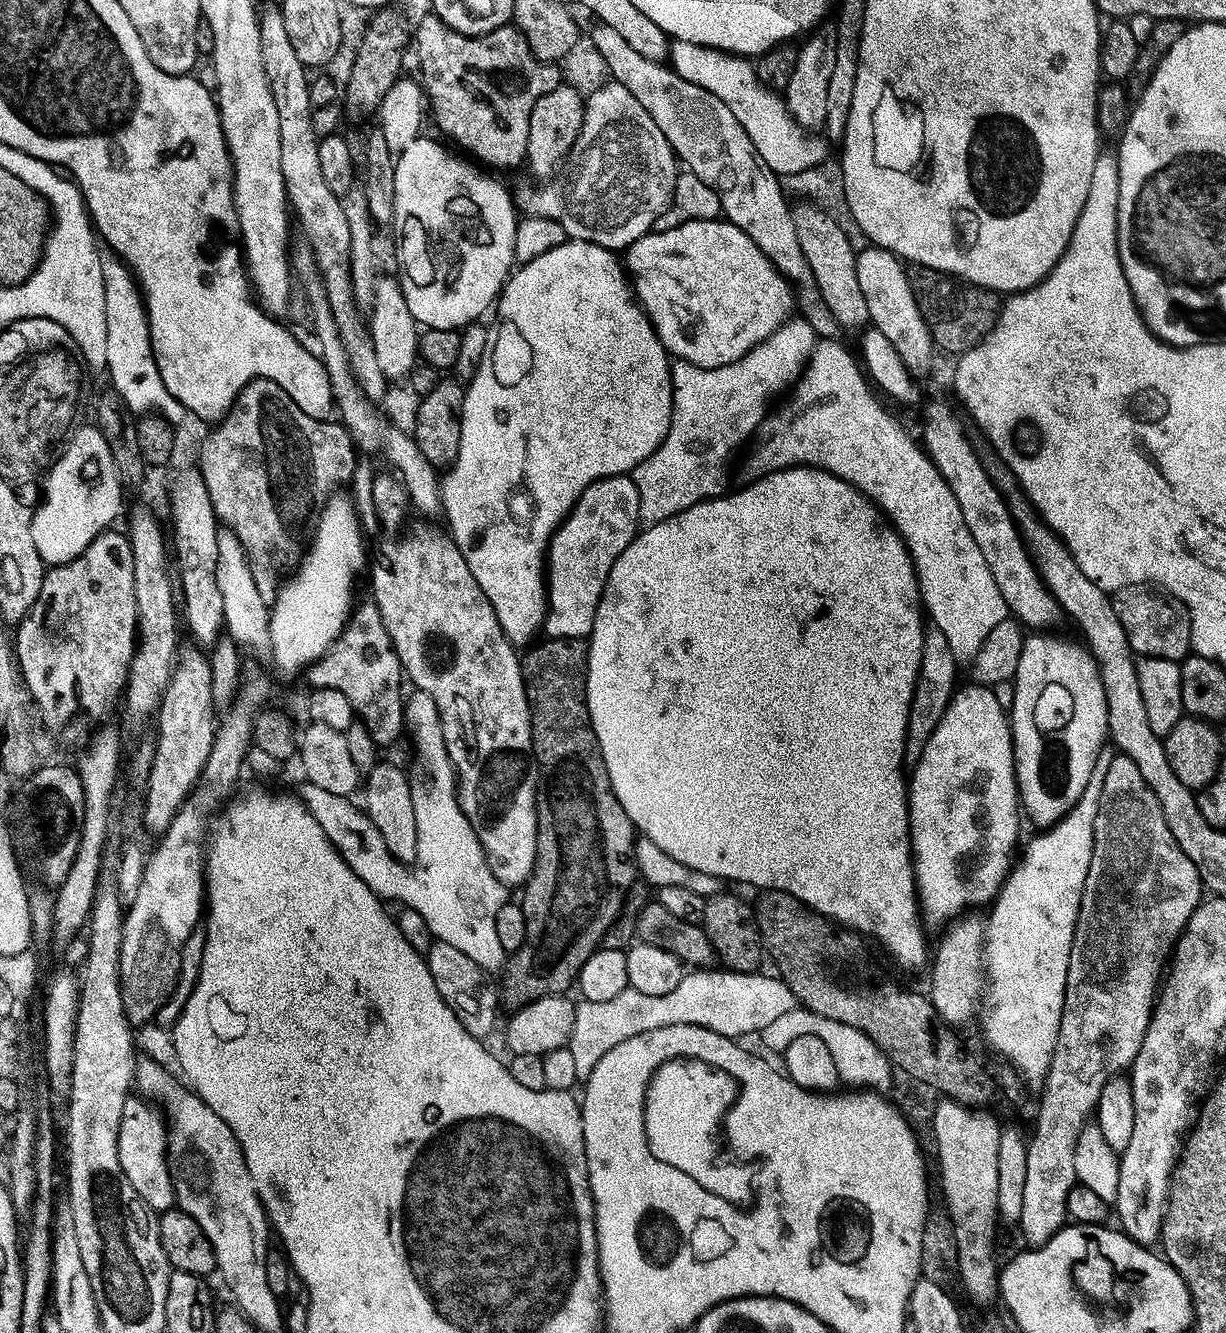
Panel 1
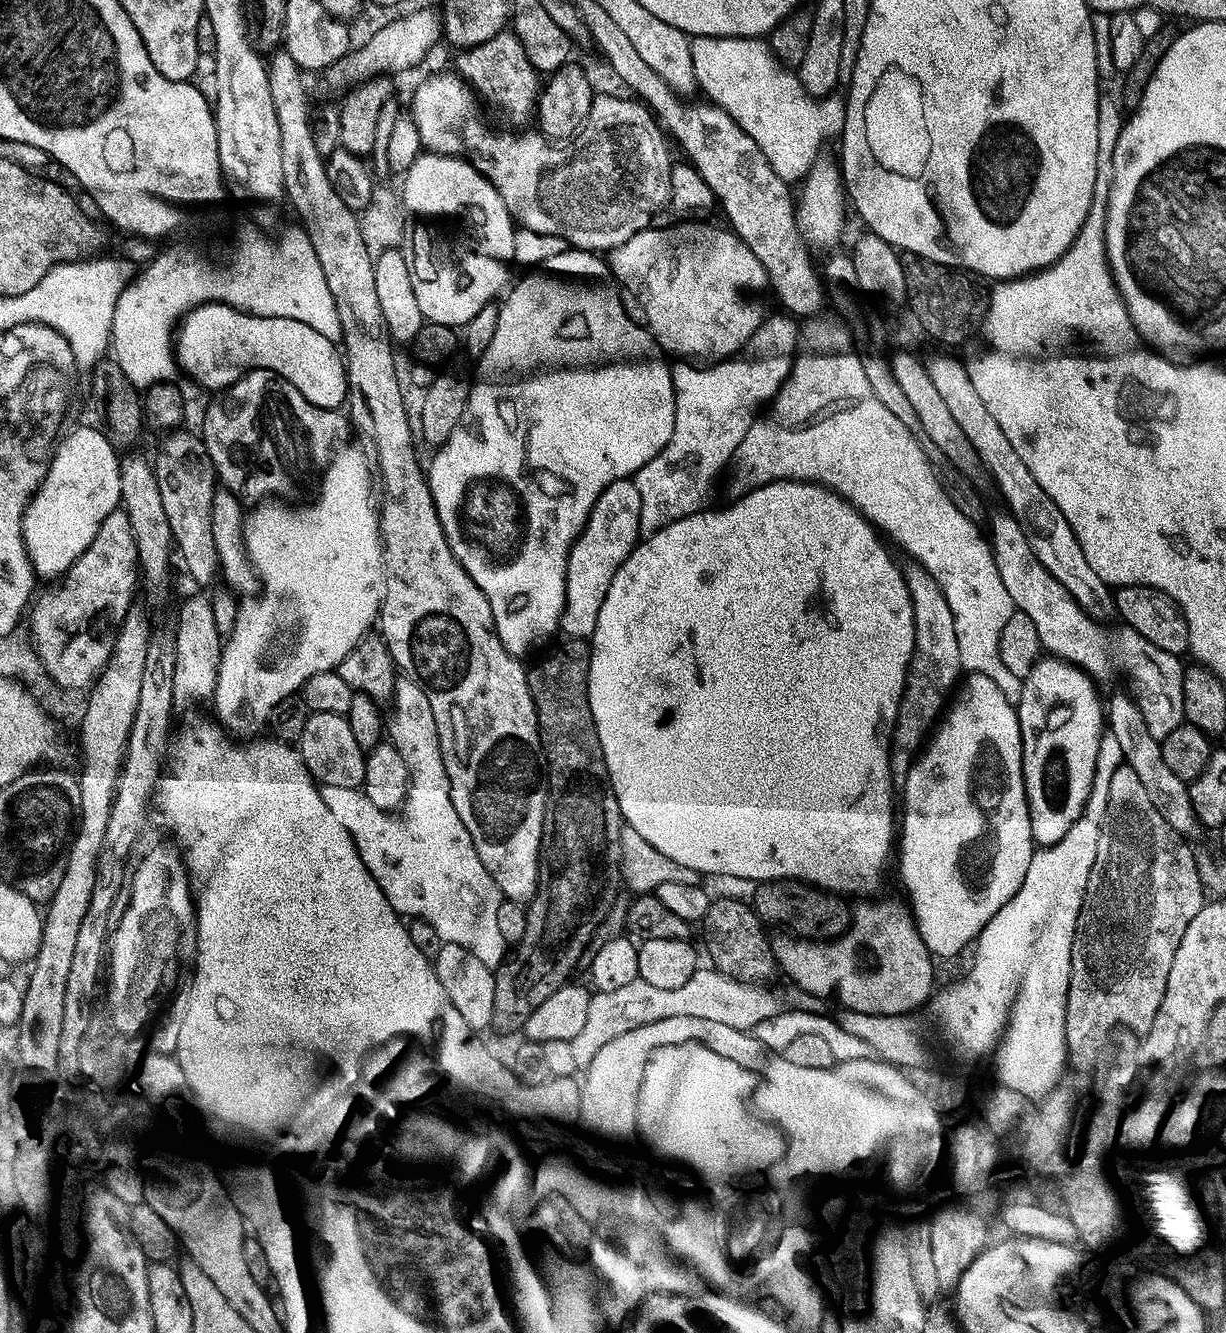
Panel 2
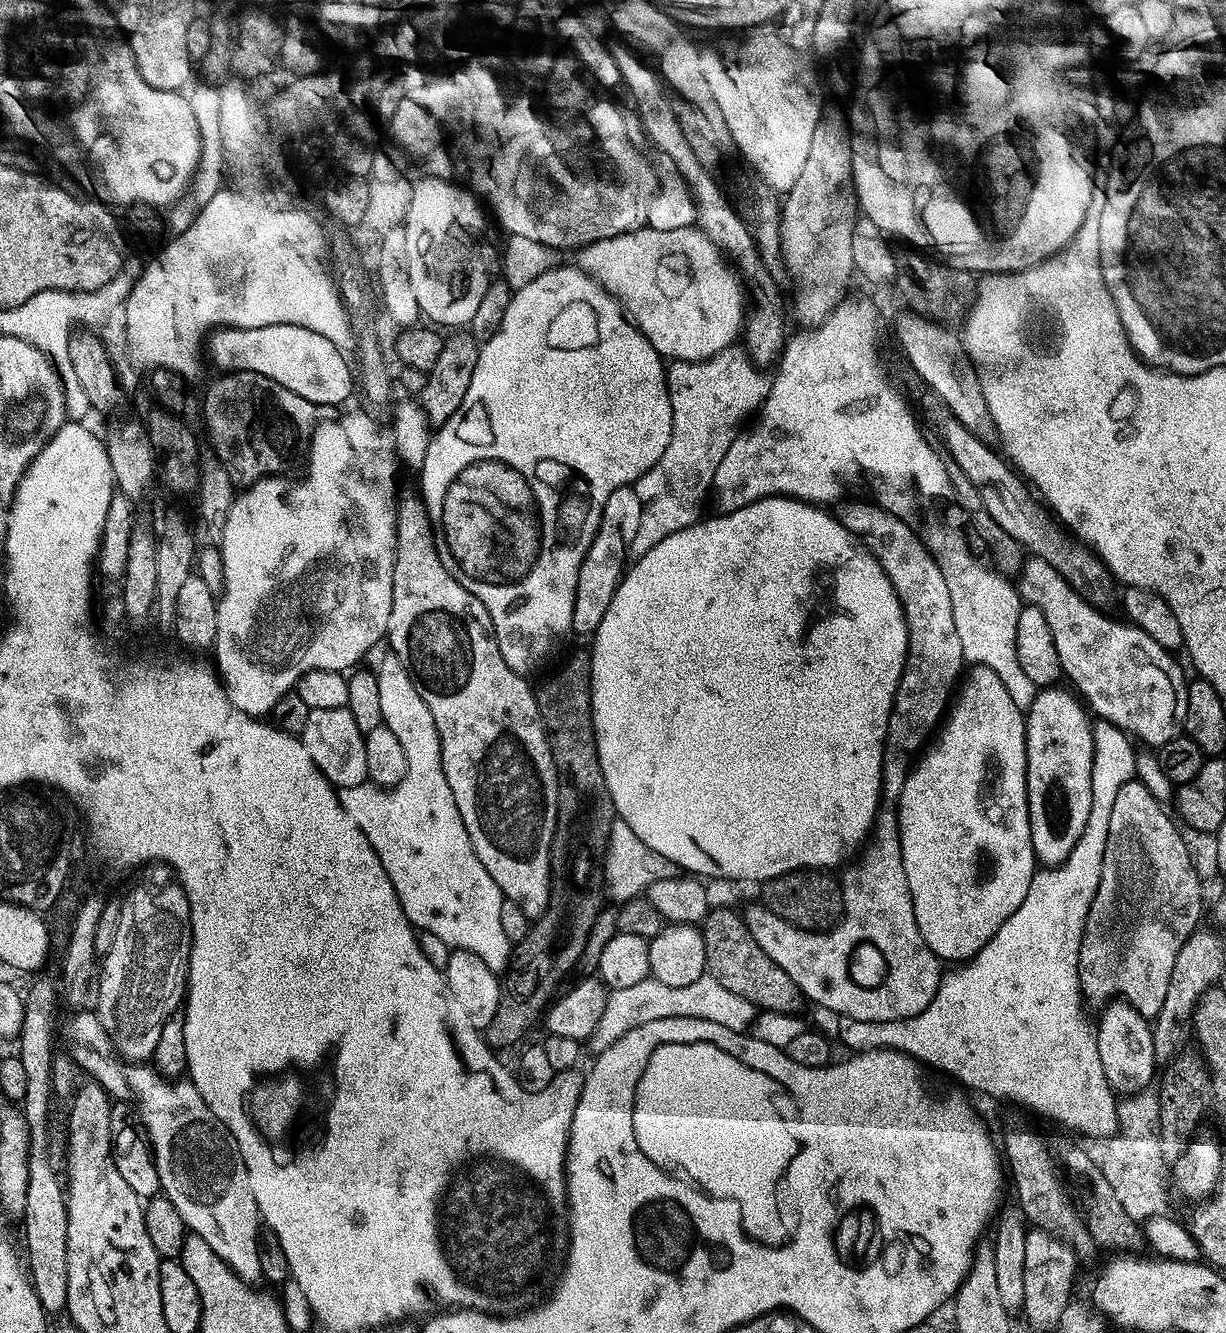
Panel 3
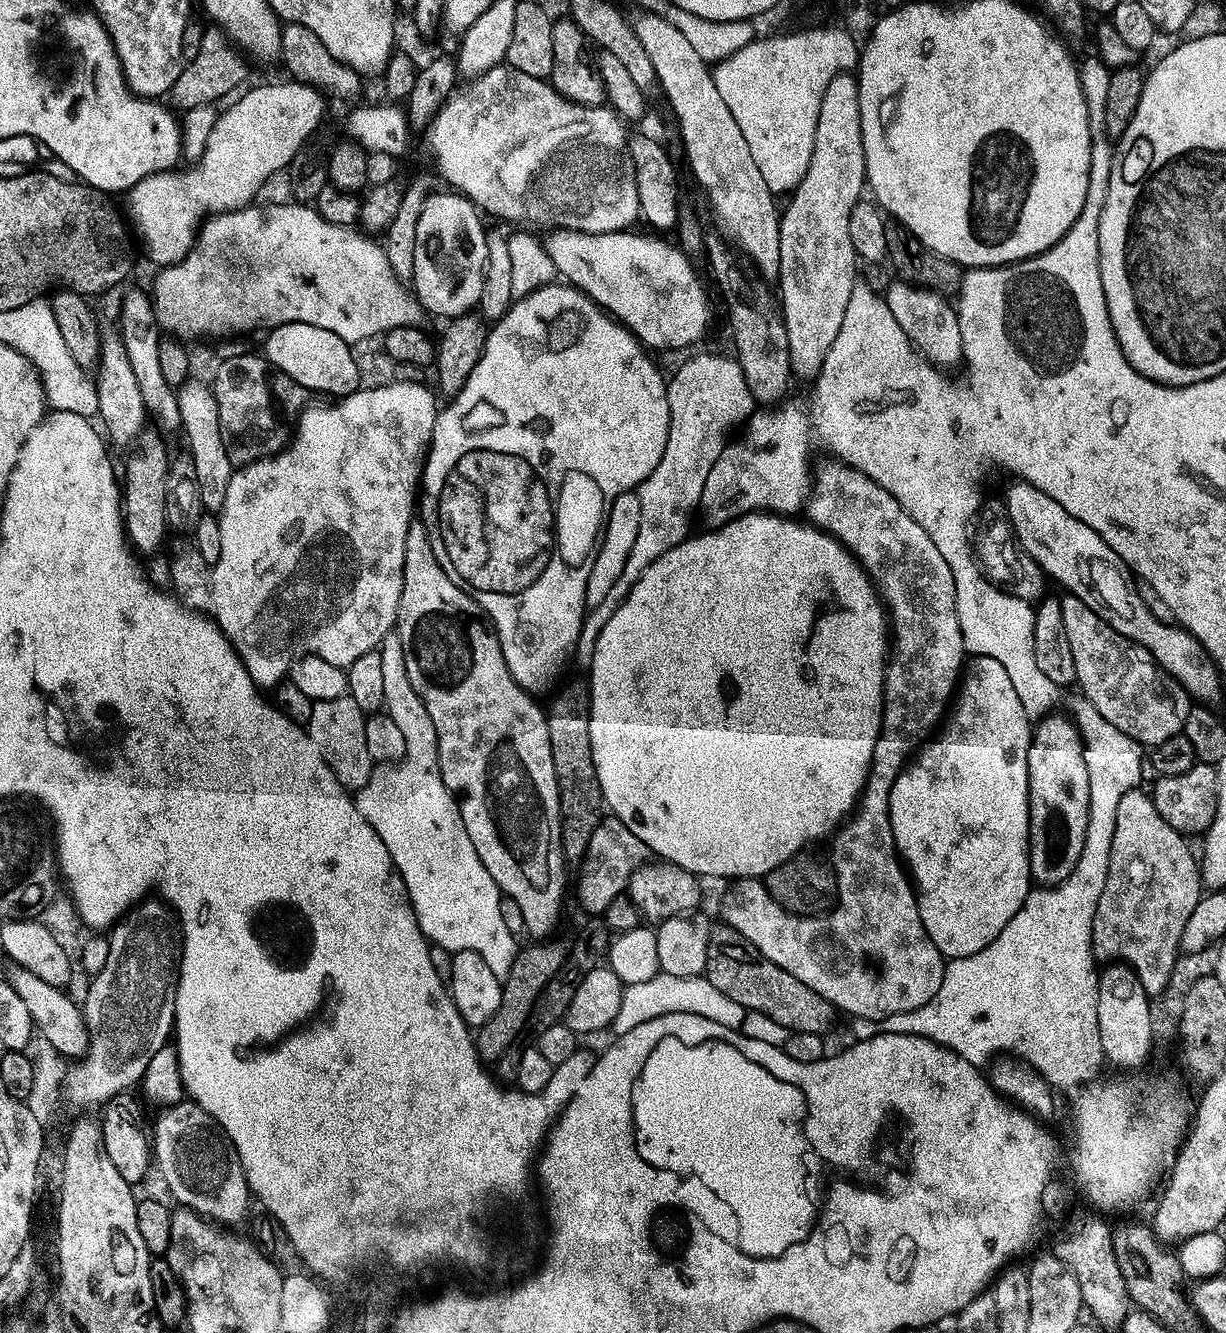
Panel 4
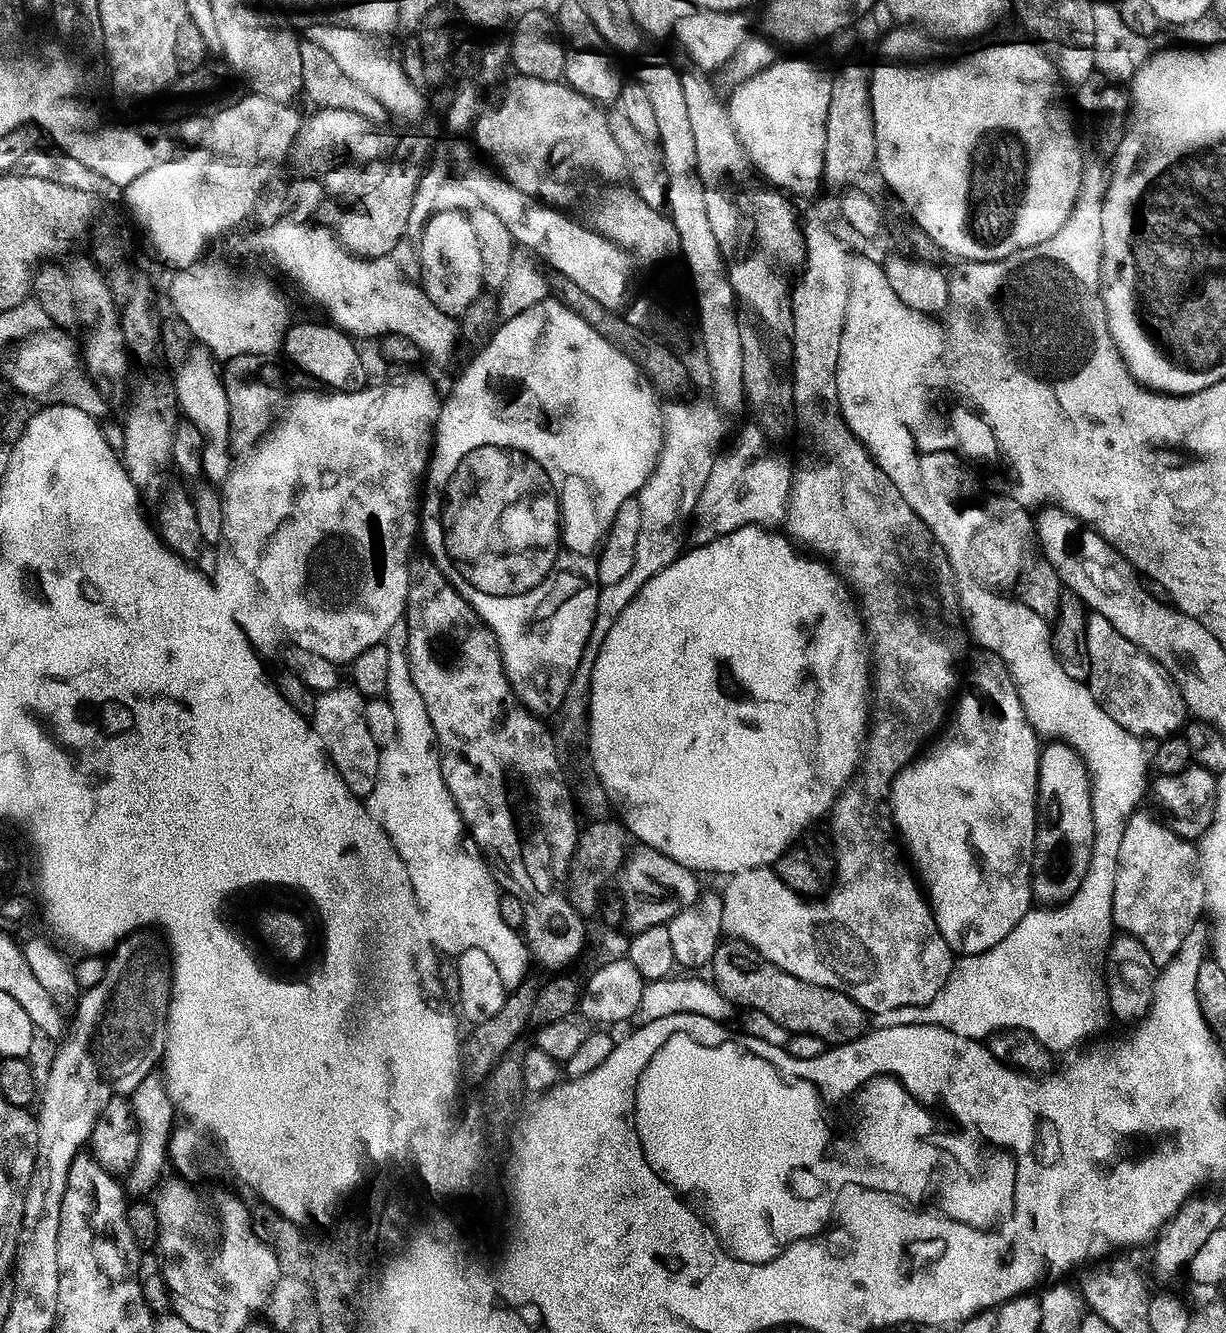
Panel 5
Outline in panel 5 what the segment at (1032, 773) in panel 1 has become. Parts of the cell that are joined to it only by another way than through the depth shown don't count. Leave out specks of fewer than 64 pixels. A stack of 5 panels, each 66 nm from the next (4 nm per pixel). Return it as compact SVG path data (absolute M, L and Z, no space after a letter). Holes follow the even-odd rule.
M1048 742L1040 749L1040 761L1038 762L1038 782L1036 783L1036 841L1032 847L1032 894L1041 905L1055 906L1065 904L1078 890L1086 870L1090 866L1092 857L1092 843L1094 842L1094 814L1092 813L1092 781L1088 779L1088 768L1084 760L1077 755L1068 744Z

